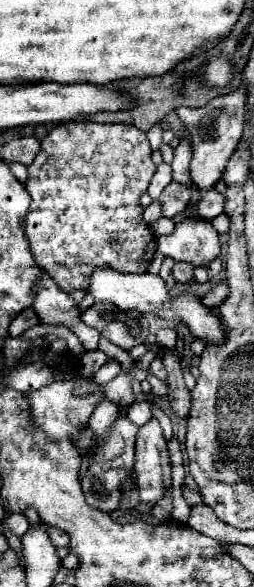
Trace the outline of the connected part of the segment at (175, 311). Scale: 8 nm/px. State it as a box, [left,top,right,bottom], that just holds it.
[87,267,223,345]

